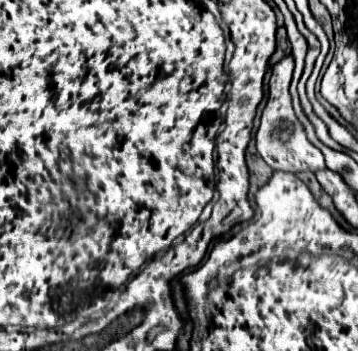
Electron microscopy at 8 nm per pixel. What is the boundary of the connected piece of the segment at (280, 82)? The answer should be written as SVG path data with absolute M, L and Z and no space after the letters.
M284 56L272 72L270 78L270 96L268 96L268 104L262 112L262 120L260 120L260 128L256 132L256 148L260 152L260 156L264 158L264 162L272 168L272 170L282 170L282 172L316 172L324 168L324 156L322 152L312 146L304 134L302 124L298 122L294 110L292 110L292 100L290 100L290 78L292 78L292 70L294 70L294 58L292 56Z

